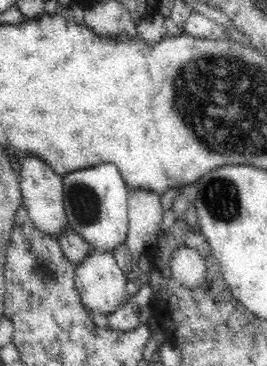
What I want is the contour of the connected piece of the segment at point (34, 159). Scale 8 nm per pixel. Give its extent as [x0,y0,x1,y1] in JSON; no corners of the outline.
[18,151,66,237]

